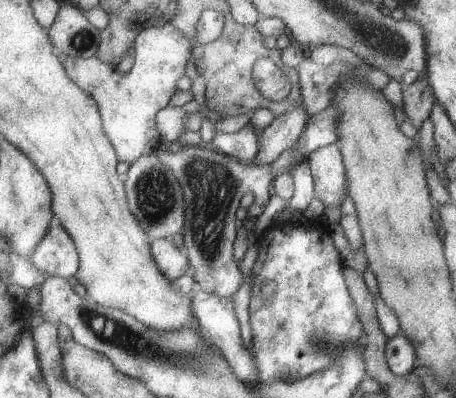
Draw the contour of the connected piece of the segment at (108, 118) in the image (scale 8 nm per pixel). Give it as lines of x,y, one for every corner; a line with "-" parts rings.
169,23
162,27
153,27
144,30
138,38
137,59
131,72
123,76
117,67
107,64
100,56
92,59
78,59
63,56
68,73
85,88
87,92
97,99
104,116
104,125
113,144
116,146
121,160
134,165
143,155
157,153
165,144
162,141
161,131
158,125
158,114
171,104
173,96
179,92
179,80
185,76
191,58
194,58
194,40
189,38
175,23

